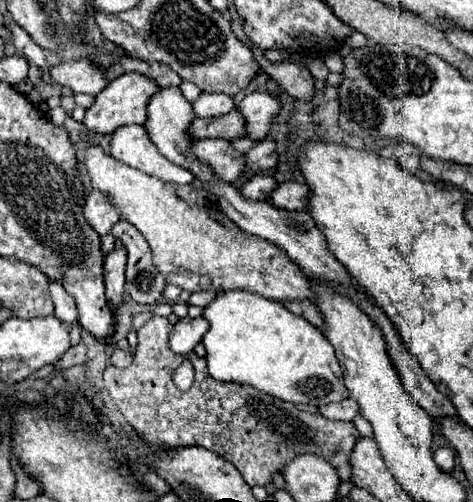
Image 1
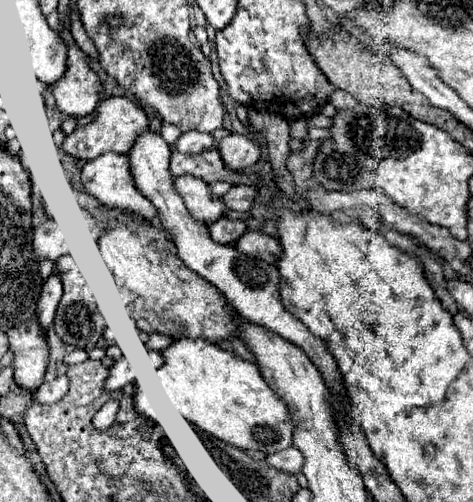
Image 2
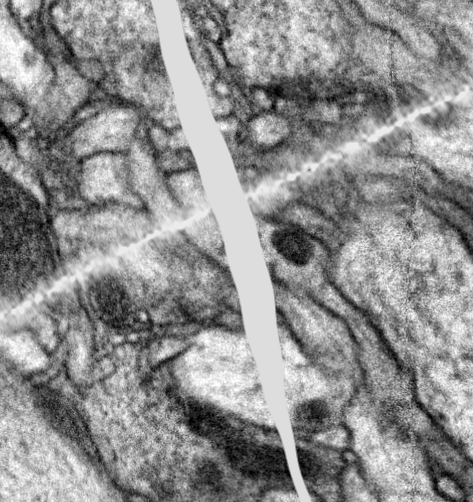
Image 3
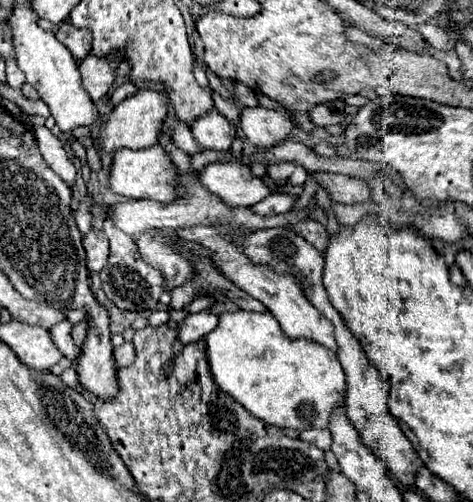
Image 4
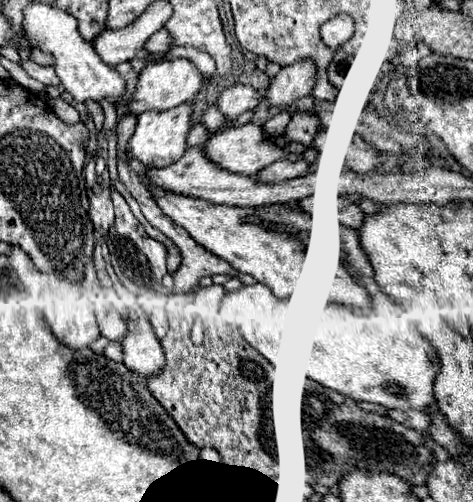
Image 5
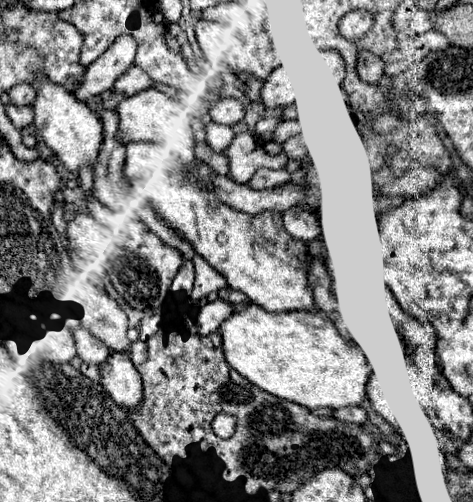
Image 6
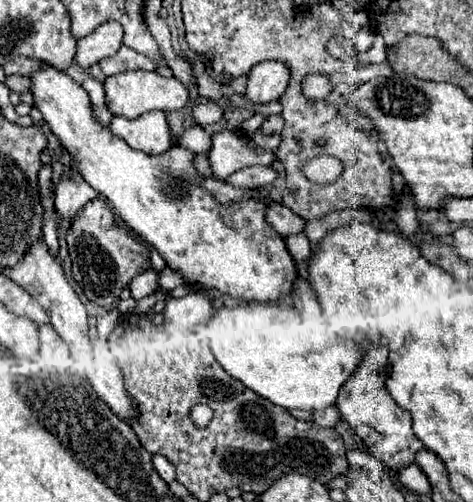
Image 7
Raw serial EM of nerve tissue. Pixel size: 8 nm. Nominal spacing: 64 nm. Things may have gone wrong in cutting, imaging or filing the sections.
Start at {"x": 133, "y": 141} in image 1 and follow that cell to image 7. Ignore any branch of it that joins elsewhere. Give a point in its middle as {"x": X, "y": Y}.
{"x": 152, "y": 134}

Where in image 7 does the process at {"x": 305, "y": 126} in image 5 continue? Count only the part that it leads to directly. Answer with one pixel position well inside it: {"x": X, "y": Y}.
{"x": 274, "y": 125}

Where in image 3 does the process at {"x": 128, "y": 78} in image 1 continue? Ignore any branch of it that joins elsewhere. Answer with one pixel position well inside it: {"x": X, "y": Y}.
{"x": 116, "y": 126}

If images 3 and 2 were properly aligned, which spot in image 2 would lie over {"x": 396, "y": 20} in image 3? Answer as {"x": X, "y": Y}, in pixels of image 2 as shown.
{"x": 389, "y": 44}

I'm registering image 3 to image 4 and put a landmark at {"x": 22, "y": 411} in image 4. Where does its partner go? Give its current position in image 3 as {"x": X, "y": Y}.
{"x": 18, "y": 412}

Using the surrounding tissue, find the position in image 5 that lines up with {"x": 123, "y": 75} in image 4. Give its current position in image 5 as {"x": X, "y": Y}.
{"x": 148, "y": 46}

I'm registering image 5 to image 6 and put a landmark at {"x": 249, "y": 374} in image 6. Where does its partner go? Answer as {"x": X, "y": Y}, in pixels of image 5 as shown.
{"x": 266, "y": 348}

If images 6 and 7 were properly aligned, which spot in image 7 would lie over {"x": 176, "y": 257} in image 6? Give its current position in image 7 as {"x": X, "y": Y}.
{"x": 136, "y": 253}

